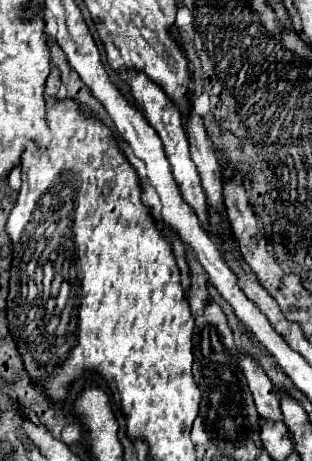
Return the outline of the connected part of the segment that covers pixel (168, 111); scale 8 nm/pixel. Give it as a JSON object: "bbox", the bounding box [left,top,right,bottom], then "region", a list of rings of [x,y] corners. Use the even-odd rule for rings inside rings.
{"bbox":[127,71,211,233],"region":[[[129,71],[127,83],[131,87],[131,93],[133,93],[135,101],[145,109],[145,117],[147,117],[149,125],[157,131],[157,135],[163,141],[165,155],[171,161],[171,171],[173,171],[173,177],[175,177],[175,181],[177,181],[177,185],[179,185],[179,189],[183,193],[183,199],[187,201],[187,205],[191,205],[191,209],[199,217],[201,227],[207,233],[211,233],[211,225],[207,225],[207,209],[209,209],[209,205],[207,205],[207,199],[205,199],[205,193],[203,193],[203,187],[201,187],[201,177],[199,177],[197,167],[195,167],[195,163],[191,161],[191,155],[189,155],[189,139],[185,135],[185,129],[183,129],[183,123],[181,123],[181,113],[179,113],[177,105],[145,73]]]}

